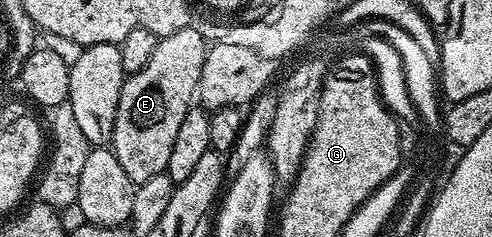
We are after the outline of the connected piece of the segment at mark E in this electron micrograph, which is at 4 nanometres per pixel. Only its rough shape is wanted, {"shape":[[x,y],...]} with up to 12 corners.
{"shape":[[162,37],[124,79],[109,147],[135,185],[166,172],[208,41]]}

